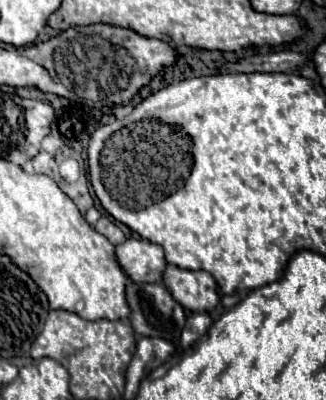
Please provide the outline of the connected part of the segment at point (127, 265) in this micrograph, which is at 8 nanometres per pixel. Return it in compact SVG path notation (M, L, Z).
M126 239L116 245L116 259L124 273L136 283L158 283L166 267L162 247L142 239Z

